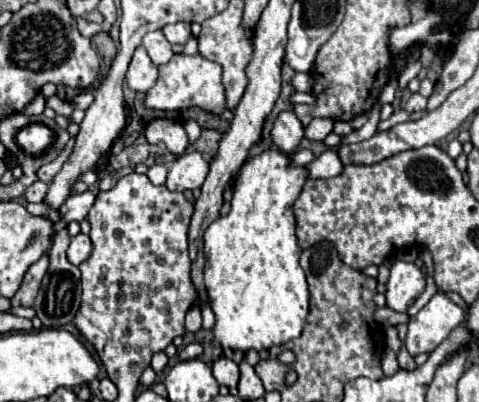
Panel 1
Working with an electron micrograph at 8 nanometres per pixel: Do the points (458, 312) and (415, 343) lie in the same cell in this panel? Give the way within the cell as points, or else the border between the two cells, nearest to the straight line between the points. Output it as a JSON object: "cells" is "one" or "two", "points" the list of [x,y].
{"cells":"one","points":[[423,332],[411,334]]}

